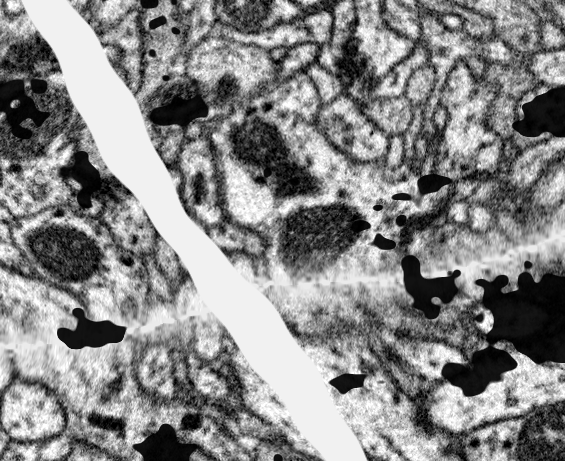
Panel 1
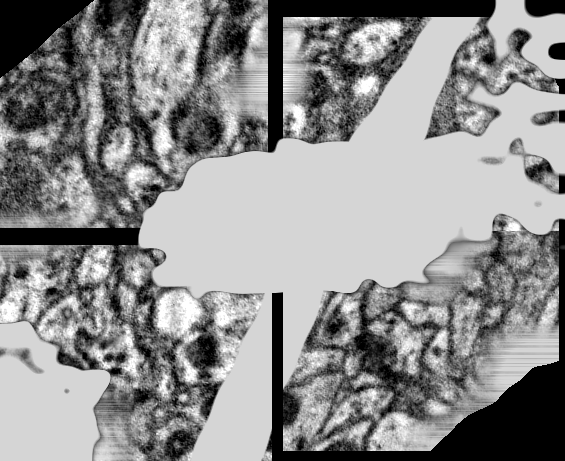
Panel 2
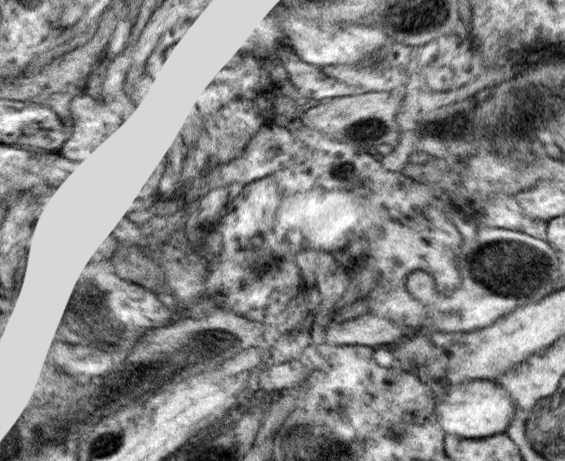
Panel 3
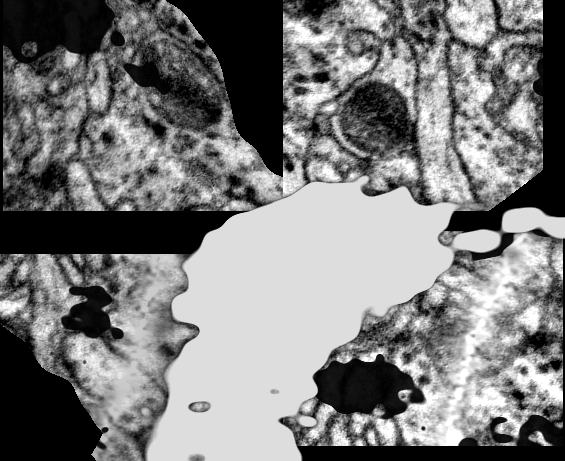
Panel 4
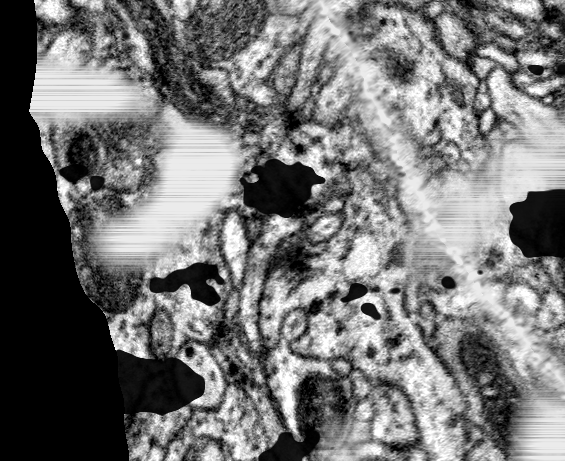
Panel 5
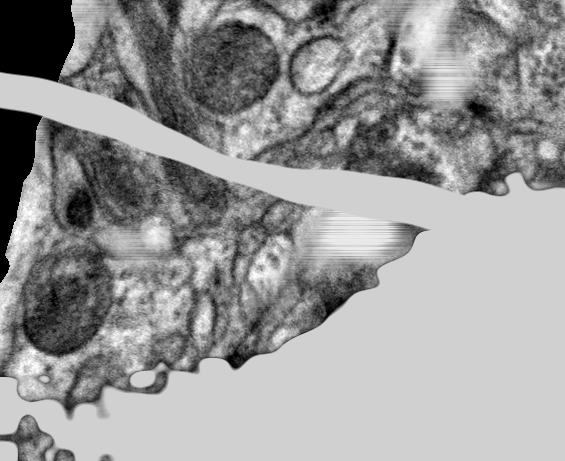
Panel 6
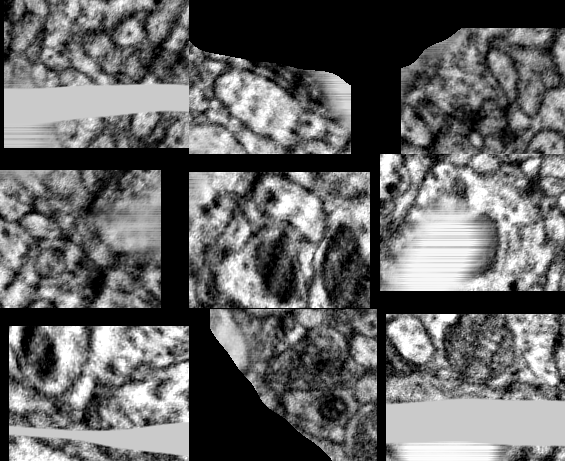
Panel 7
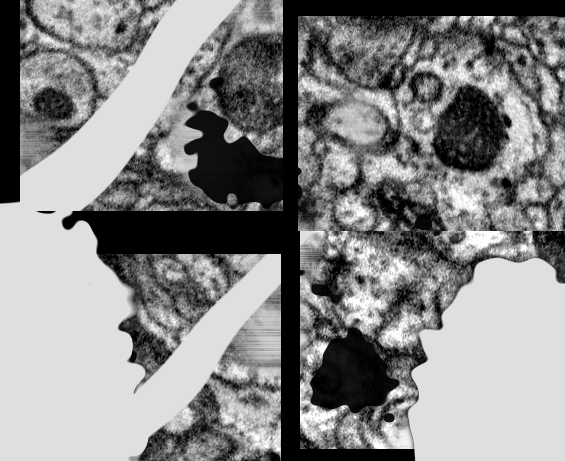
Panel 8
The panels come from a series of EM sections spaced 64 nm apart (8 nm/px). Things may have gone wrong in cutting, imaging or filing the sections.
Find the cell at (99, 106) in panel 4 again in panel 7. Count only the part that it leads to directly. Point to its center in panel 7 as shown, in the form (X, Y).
(370, 353)

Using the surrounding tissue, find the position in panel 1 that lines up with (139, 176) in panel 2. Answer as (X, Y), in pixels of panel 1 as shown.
(215, 354)

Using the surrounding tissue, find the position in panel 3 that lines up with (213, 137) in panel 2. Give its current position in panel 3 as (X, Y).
(213, 333)

